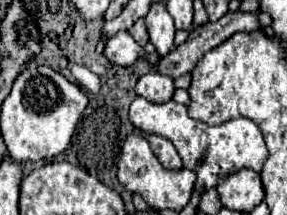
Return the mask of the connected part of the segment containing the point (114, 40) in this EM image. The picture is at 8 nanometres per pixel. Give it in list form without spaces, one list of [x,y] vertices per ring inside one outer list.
[[[119,32],[105,40],[103,54],[117,66],[131,66],[137,58],[143,56],[143,48],[133,40],[129,32]]]

